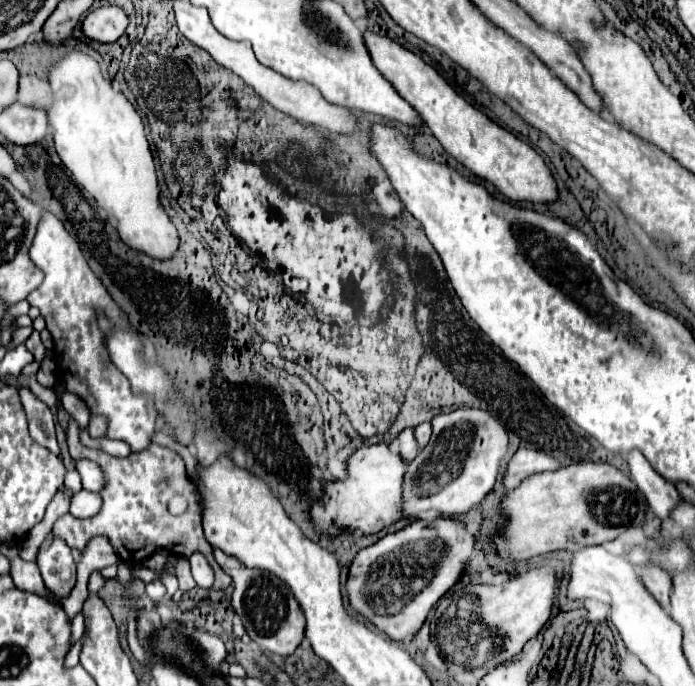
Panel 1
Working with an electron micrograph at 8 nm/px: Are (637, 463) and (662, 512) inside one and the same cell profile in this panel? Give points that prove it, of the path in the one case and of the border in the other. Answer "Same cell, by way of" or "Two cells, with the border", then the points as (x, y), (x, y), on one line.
Same cell, by way of (663, 495)

